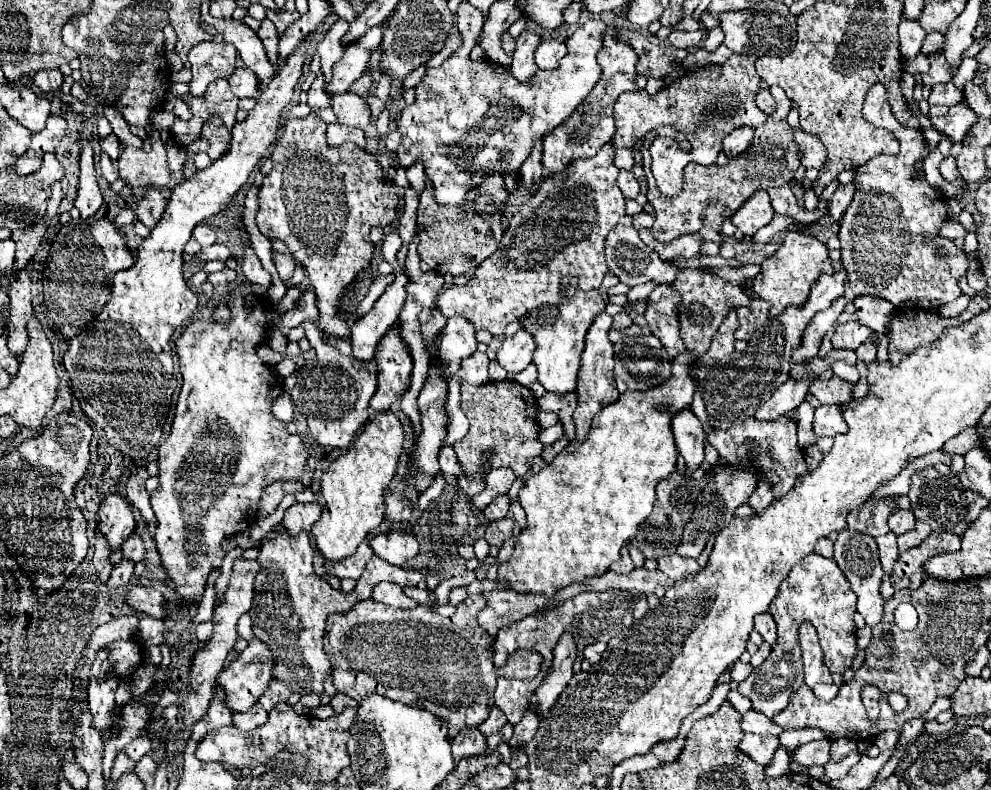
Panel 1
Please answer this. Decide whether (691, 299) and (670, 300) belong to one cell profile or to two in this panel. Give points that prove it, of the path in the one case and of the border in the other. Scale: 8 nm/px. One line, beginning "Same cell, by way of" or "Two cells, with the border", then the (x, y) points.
Two cells, with the border (673, 283), (673, 288), (677, 289), (681, 297), (679, 334), (681, 340), (684, 340), (685, 348), (688, 348), (689, 352)

